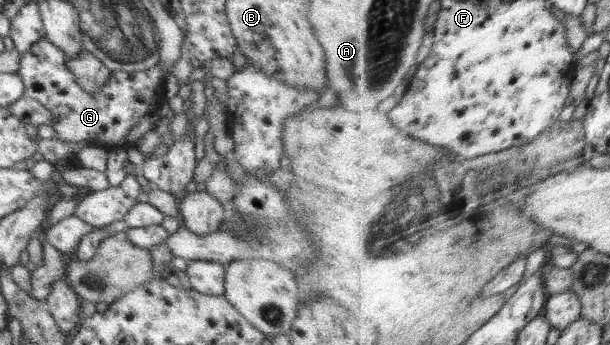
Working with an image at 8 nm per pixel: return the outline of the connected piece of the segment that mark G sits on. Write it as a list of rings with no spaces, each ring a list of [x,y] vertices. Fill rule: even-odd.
[[[40,39],[31,46],[28,52],[20,53],[20,68],[16,73],[22,77],[24,83],[24,95],[37,100],[42,106],[45,106],[52,115],[54,115],[54,130],[57,132],[57,138],[68,140],[68,142],[83,142],[86,140],[92,141],[90,146],[98,146],[105,151],[114,151],[122,148],[127,151],[130,145],[118,146],[119,142],[136,127],[136,123],[144,116],[155,113],[157,106],[165,100],[164,96],[164,76],[163,70],[154,65],[152,68],[136,71],[112,71],[108,80],[102,85],[102,88],[97,93],[89,93],[85,91],[76,80],[74,73],[67,67],[66,55],[55,44],[52,44],[48,39]]]

